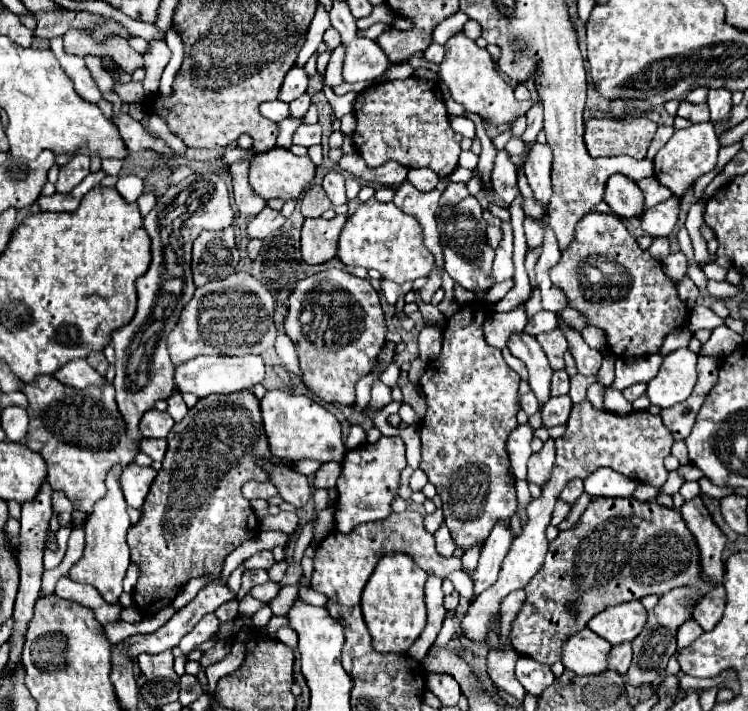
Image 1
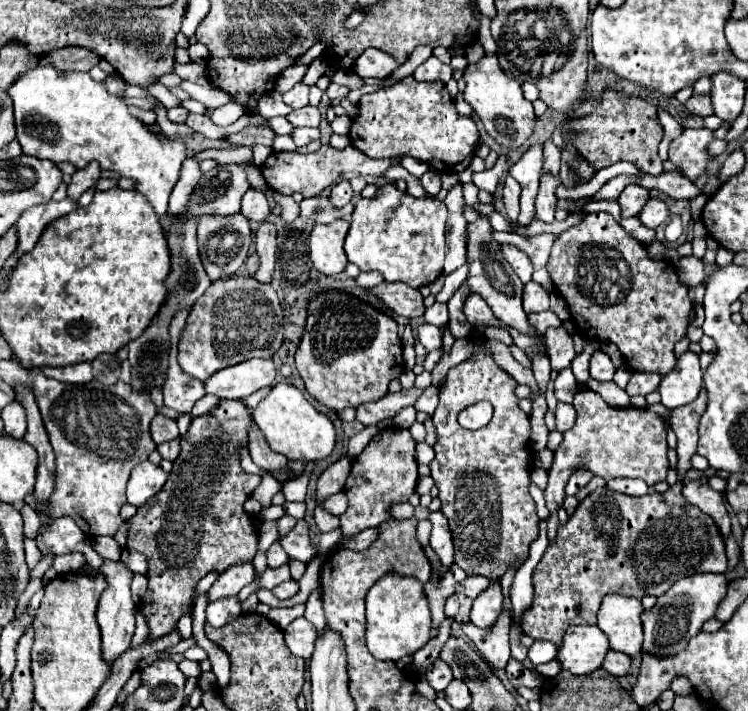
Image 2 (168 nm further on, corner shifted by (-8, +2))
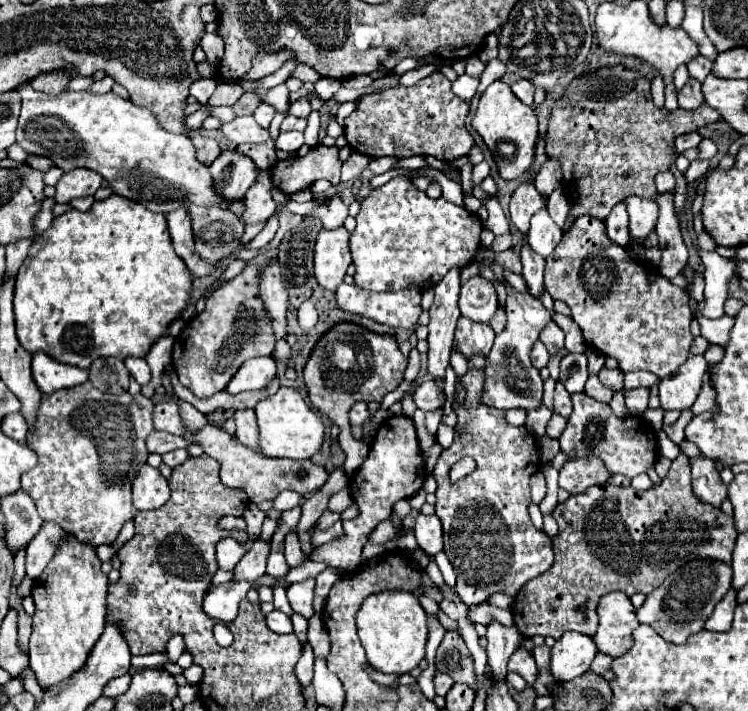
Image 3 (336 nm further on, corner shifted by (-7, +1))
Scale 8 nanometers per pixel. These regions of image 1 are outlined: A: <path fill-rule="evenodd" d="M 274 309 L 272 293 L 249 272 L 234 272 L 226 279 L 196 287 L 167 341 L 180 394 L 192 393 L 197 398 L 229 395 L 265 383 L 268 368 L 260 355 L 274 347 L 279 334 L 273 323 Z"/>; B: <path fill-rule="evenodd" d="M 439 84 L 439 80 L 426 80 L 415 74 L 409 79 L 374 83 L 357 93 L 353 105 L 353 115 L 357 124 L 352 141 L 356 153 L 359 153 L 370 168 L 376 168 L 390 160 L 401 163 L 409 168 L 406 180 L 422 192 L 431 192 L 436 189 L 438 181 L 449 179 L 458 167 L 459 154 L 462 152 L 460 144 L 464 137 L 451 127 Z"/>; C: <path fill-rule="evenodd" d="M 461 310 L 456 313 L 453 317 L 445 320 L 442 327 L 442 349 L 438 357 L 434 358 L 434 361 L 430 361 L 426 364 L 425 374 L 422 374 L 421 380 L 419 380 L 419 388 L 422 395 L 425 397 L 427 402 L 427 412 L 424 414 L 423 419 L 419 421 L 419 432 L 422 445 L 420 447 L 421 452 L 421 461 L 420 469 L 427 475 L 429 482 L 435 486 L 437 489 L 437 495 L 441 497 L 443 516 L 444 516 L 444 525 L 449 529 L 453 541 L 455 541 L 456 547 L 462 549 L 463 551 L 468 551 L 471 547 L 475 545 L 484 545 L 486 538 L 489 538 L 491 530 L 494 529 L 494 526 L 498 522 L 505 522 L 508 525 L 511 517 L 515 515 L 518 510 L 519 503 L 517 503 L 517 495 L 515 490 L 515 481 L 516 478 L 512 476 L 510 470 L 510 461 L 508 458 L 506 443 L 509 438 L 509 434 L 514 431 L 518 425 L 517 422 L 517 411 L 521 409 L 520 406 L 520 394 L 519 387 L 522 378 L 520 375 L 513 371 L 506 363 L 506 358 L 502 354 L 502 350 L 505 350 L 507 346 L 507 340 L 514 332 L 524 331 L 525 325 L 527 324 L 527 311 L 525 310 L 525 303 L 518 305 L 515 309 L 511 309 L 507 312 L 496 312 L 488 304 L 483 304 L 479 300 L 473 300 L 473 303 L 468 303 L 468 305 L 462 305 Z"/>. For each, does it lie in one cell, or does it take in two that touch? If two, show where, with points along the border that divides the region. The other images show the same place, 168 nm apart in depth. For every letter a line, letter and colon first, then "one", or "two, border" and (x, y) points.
A: two, border (259, 355), (200, 355), (174, 367)
B: two, border (409, 169), (412, 167), (427, 167), (440, 179)
C: two, border (492, 308), (482, 326), (483, 337), (493, 347), (501, 350)

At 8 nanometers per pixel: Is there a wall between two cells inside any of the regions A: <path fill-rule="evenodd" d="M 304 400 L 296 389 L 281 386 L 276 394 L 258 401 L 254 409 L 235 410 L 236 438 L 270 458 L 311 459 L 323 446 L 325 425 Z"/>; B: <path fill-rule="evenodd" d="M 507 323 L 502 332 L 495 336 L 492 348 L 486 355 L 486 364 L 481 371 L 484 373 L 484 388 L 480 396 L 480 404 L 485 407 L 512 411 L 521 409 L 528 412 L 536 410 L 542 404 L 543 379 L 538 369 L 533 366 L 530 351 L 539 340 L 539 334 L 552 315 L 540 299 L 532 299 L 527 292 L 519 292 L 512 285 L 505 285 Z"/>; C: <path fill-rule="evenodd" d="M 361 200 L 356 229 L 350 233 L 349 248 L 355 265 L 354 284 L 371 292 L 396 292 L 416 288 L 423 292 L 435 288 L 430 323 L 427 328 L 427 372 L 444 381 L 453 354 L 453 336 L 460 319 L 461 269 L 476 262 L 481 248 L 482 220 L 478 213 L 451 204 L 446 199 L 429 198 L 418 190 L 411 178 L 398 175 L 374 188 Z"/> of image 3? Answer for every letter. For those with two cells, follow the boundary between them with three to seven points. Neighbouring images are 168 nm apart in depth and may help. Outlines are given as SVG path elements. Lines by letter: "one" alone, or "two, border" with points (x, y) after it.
A: two, border (253, 409), (258, 429), (256, 443), (260, 450)
B: one
C: two, border (460, 269), (451, 268), (435, 287)

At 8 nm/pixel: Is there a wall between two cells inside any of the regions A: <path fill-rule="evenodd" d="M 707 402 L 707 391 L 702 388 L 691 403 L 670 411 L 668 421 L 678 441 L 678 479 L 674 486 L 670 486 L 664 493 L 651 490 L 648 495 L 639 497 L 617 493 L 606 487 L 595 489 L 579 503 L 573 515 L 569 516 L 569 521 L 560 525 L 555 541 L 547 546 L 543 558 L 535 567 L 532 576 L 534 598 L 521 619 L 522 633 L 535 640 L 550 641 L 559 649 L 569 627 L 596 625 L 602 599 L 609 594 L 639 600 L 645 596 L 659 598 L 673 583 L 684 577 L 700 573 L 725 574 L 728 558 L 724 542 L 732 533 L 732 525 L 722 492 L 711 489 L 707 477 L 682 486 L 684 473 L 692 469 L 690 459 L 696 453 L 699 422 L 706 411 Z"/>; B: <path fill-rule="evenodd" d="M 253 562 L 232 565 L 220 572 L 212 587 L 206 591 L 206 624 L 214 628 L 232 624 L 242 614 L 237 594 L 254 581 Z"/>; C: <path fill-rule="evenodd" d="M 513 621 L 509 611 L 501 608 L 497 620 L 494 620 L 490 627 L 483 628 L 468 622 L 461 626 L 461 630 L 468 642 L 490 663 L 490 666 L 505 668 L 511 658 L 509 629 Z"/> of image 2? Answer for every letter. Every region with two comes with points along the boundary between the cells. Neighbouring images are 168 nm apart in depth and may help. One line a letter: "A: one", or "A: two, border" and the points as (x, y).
A: two, border (682, 486), (681, 493), (684, 499), (700, 509), (712, 520), (724, 541)
B: two, border (235, 596), (224, 596), (208, 602)
C: one

